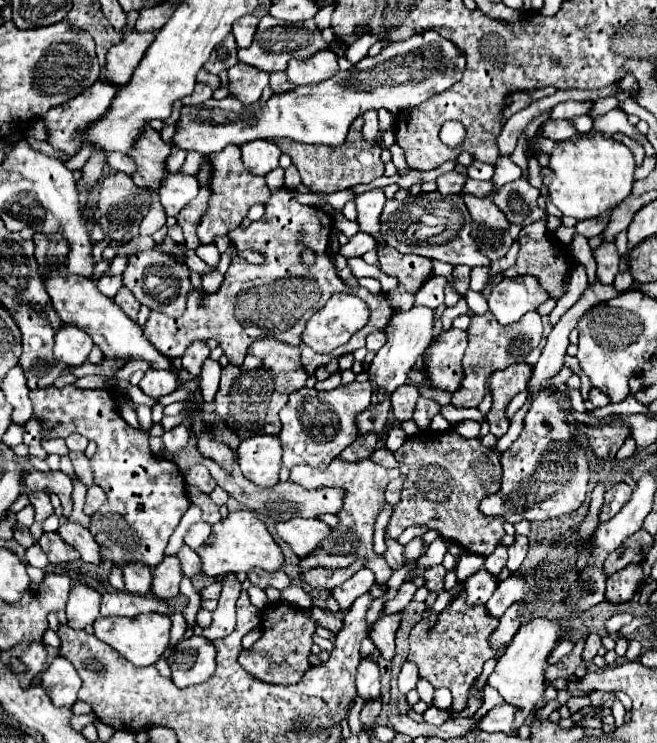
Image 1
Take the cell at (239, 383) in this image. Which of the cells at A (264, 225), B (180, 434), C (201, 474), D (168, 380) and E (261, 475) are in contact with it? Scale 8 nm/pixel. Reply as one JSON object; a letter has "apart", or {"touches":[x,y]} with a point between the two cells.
{"A":{"touches":[254,340]},"B":"apart","C":"apart","D":"apart","E":{"touches":[260,433]}}

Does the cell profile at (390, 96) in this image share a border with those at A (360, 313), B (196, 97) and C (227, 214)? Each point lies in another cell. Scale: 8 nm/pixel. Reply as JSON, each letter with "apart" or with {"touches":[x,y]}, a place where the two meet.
{"A":"apart","B":{"touches":[193,104]},"C":{"touches":[224,148]}}

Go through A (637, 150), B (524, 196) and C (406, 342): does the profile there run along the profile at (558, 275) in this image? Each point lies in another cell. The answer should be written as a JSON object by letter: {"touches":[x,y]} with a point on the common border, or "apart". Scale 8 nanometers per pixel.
{"A":"apart","B":{"touches":[533,223]},"C":"apart"}

